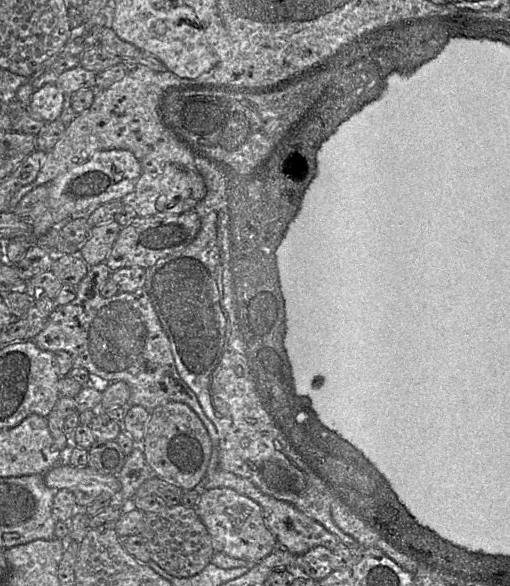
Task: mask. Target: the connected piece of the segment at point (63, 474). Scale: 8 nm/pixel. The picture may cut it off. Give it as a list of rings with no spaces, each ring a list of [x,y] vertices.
[[[56,464],[43,474],[45,484],[54,490],[66,489],[75,496],[77,509],[84,509],[100,496],[114,498],[121,489],[117,476],[101,474],[92,468]]]

